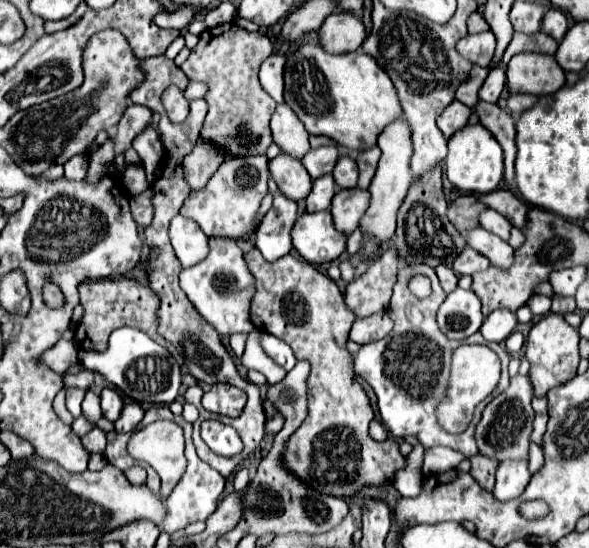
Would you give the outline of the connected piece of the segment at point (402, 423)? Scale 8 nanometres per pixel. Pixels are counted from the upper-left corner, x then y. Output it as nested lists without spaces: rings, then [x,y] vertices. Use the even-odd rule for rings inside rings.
[[[399,267],[399,275],[397,275],[397,283],[393,287],[393,297],[391,297],[391,305],[389,305],[389,317],[393,319],[395,327],[391,331],[391,335],[387,335],[387,339],[375,341],[375,343],[367,343],[363,345],[355,355],[353,355],[353,371],[355,375],[359,375],[365,383],[371,385],[371,389],[377,395],[379,401],[379,411],[381,411],[381,421],[383,425],[389,429],[389,433],[393,437],[417,437],[419,445],[427,451],[429,447],[437,447],[437,445],[445,445],[451,447],[459,453],[463,453],[465,459],[475,457],[475,453],[479,453],[477,449],[477,441],[475,441],[475,427],[481,421],[481,413],[485,405],[479,405],[475,411],[475,417],[471,421],[471,425],[467,427],[465,433],[459,435],[449,435],[447,431],[443,431],[437,425],[435,419],[435,403],[439,403],[439,399],[443,397],[443,391],[447,389],[447,375],[449,375],[449,367],[451,367],[451,353],[455,351],[455,347],[463,345],[463,343],[487,343],[489,347],[493,347],[493,351],[499,355],[501,359],[501,379],[497,385],[497,393],[501,393],[503,389],[509,387],[509,375],[507,375],[507,363],[509,363],[509,353],[499,345],[499,343],[489,343],[483,339],[481,333],[475,333],[471,339],[467,341],[451,341],[447,339],[435,321],[435,313],[439,309],[439,305],[443,303],[447,295],[441,293],[441,285],[439,279],[435,275],[435,269],[431,267]],[[413,275],[425,275],[431,279],[431,287],[433,293],[425,299],[415,297],[409,291],[409,281]],[[385,345],[389,345],[389,361],[387,361],[387,369],[385,369]]]

